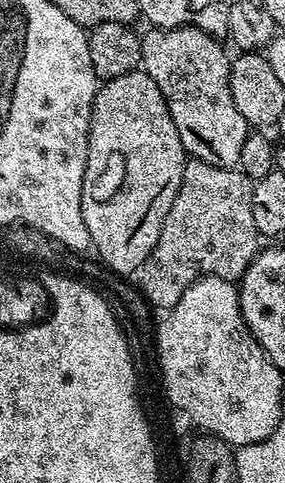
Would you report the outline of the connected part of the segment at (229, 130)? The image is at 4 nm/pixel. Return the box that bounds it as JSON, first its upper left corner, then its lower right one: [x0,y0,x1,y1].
[141,25,249,169]

